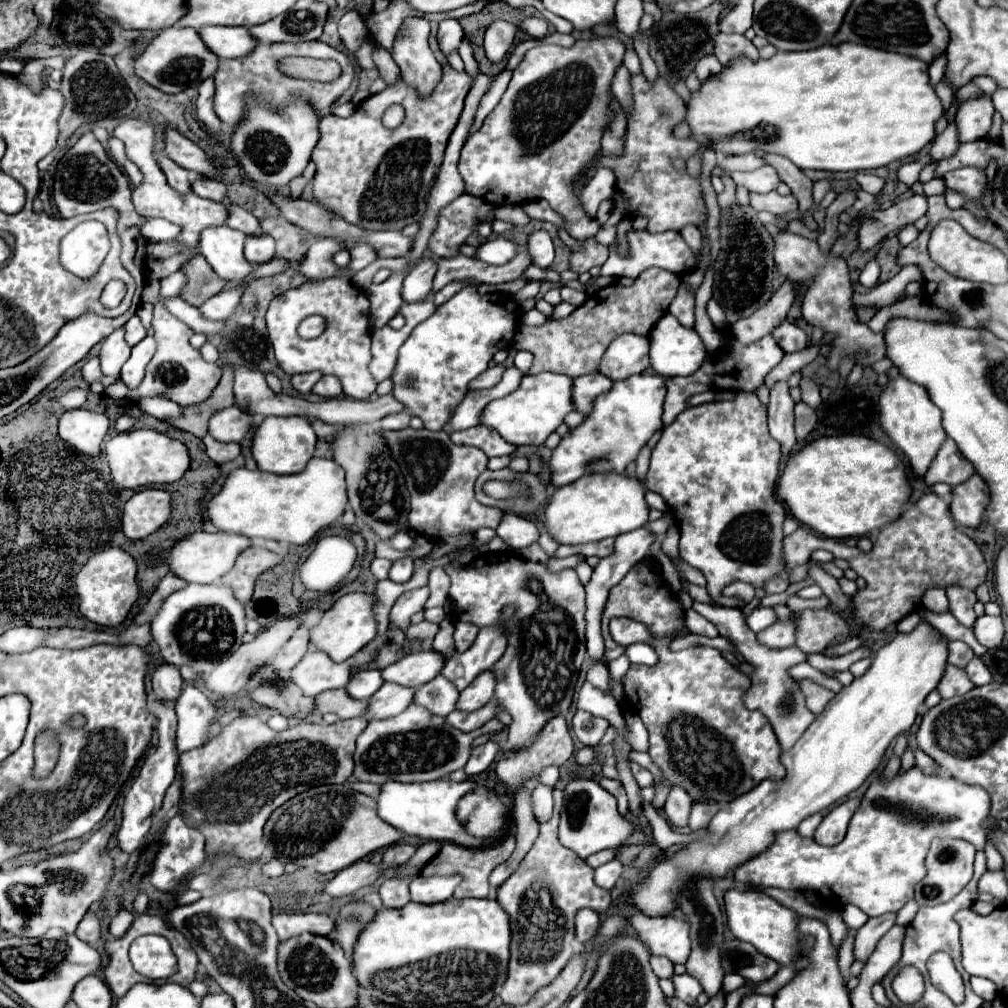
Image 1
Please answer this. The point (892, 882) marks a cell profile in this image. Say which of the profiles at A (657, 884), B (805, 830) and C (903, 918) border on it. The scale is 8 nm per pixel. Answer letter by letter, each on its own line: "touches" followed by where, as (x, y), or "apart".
A: touches (765, 849)
B: touches (801, 835)
C: touches (904, 904)

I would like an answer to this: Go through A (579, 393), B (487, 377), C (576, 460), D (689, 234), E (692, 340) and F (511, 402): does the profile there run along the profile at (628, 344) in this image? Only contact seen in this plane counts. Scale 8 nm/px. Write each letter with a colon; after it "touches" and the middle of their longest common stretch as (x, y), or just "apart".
A: touches (606, 376)
B: apart
C: touches (628, 377)
D: apart
E: touches (648, 351)
F: apart

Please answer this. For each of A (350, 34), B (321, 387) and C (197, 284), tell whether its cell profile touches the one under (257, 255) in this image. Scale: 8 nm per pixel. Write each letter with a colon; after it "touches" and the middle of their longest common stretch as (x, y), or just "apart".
A: apart
B: apart
C: apart

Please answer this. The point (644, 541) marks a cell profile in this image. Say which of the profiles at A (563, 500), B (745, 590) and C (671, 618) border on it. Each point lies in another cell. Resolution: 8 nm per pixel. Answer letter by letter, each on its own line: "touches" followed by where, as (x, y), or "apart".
A: touches (629, 531)
B: apart
C: touches (606, 600)

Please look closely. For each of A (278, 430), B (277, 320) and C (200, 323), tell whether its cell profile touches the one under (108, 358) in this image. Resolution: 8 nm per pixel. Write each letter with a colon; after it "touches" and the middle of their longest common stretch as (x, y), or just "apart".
A: apart
B: apart
C: apart

